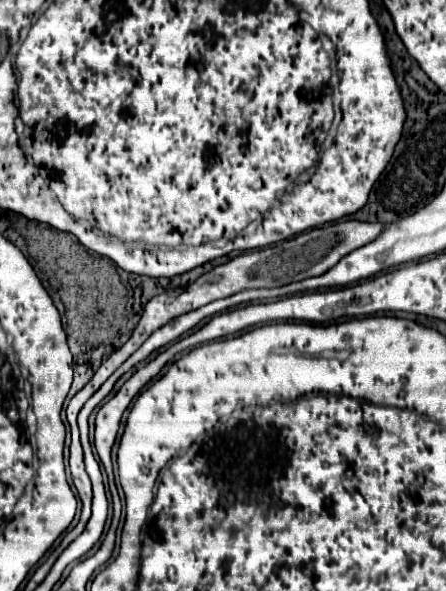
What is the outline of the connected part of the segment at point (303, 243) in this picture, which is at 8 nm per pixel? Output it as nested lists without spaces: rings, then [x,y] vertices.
[[[341,219],[341,221],[333,221],[327,223],[323,227],[311,229],[307,233],[297,235],[295,239],[287,239],[275,247],[267,247],[261,251],[251,251],[251,253],[243,253],[235,259],[231,259],[225,265],[219,265],[215,269],[211,269],[209,273],[201,275],[195,283],[183,287],[183,289],[175,289],[175,291],[167,291],[163,295],[153,297],[143,311],[143,317],[139,321],[139,325],[135,327],[131,339],[119,349],[115,351],[107,361],[101,363],[101,367],[97,369],[97,373],[93,375],[93,379],[69,401],[67,407],[67,421],[77,421],[77,415],[81,411],[81,407],[85,405],[85,401],[119,369],[119,365],[129,359],[145,341],[147,337],[157,331],[159,327],[163,327],[167,321],[171,321],[173,317],[179,317],[187,311],[199,309],[211,301],[229,297],[233,293],[239,293],[241,289],[257,289],[257,287],[279,287],[279,285],[287,285],[291,281],[301,281],[307,277],[317,277],[323,275],[327,269],[331,269],[333,265],[337,265],[345,255],[349,255],[351,251],[375,241],[387,225],[383,223],[369,223],[369,221],[355,221],[355,219]]]

